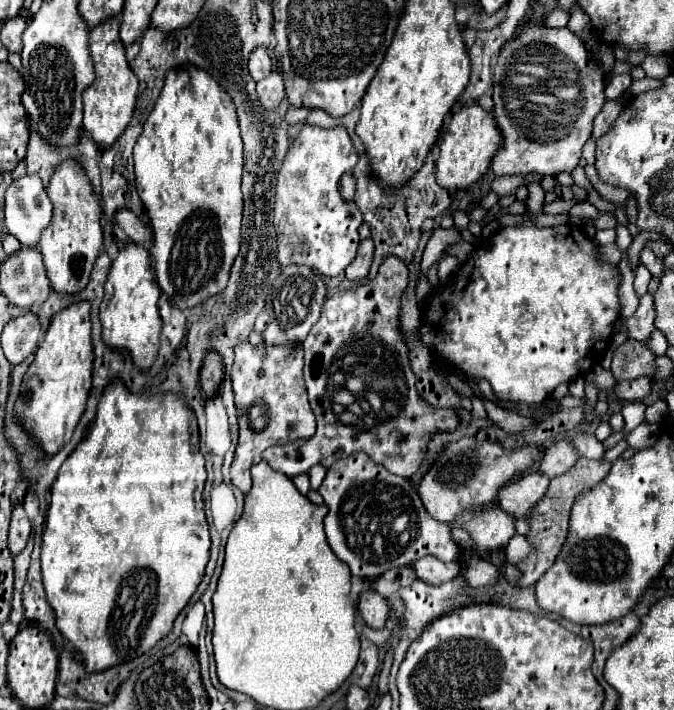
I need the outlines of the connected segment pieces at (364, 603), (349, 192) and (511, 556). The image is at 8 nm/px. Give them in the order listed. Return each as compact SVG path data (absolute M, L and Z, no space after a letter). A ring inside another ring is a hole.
M365 590L361 594L361 602L359 602L357 610L359 610L359 616L363 618L363 622L369 628L375 628L375 630L383 630L385 628L389 606L387 606L385 598L381 598L377 592Z
M345 174L343 180L341 180L341 196L343 200L353 200L353 194L355 194L355 178L351 174Z
M519 534L515 538L511 538L511 542L505 550L505 556L513 568L519 568L531 554L533 554L531 540L527 536L519 536Z

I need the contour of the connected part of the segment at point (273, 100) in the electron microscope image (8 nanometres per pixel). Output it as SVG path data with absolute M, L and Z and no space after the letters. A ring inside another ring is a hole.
M271 72L263 82L259 82L257 94L259 94L259 102L263 108L277 110L281 100L285 98L285 84L283 84L281 72Z

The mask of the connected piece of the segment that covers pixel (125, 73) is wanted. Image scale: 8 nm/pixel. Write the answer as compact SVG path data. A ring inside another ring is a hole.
M107 18L89 30L89 52L95 62L95 80L83 92L83 128L101 148L109 148L125 130L133 116L137 96L137 76L125 60L125 46L119 38L119 20Z

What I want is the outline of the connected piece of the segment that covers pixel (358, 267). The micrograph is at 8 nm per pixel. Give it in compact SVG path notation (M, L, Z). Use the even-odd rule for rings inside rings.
M363 240L361 246L359 246L359 252L357 252L357 258L353 260L353 264L347 266L347 280L363 280L367 278L369 274L369 268L373 264L373 240Z

